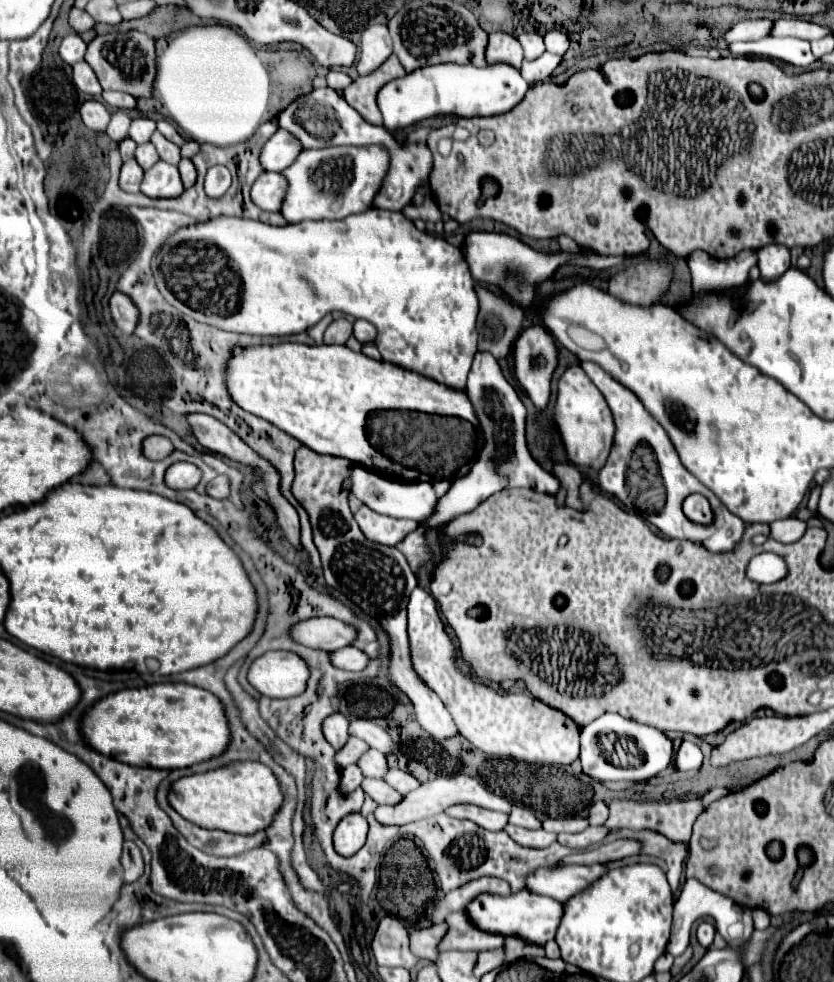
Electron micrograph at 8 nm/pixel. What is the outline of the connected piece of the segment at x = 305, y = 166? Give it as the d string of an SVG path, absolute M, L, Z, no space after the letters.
M331 146L331 148L323 148L323 150L303 150L299 154L299 158L295 160L295 164L291 164L285 172L281 172L287 182L289 182L289 190L281 208L281 214L291 222L303 222L303 220L341 220L345 216L351 214L359 214L365 212L367 208L373 206L373 198L375 192L379 192L381 184L383 184L383 176L387 174L389 168L389 156L385 148L375 146L367 146L367 148L359 148L359 146Z

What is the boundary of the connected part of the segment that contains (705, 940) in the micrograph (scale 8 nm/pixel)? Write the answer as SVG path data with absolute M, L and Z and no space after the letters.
M703 922L703 924L699 924L699 928L697 928L697 940L699 940L699 944L701 946L709 946L711 942L713 942L713 936L711 936L711 924L707 924L707 922Z

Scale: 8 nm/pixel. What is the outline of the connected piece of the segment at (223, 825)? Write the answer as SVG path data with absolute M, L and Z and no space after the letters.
M235 762L231 766L177 780L169 794L171 806L189 822L231 834L255 834L273 822L283 806L277 776L261 762Z

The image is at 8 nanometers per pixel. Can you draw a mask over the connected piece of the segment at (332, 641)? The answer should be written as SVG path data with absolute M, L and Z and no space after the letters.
M311 618L299 622L291 628L291 634L299 644L327 652L353 646L357 640L357 628L337 618Z

